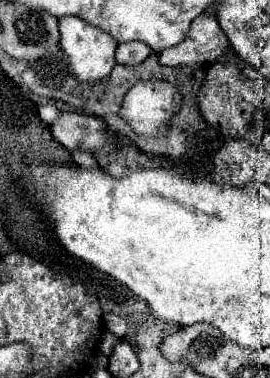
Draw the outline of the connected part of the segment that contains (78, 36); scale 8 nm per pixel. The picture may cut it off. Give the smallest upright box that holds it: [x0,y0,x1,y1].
[59,16,117,82]

